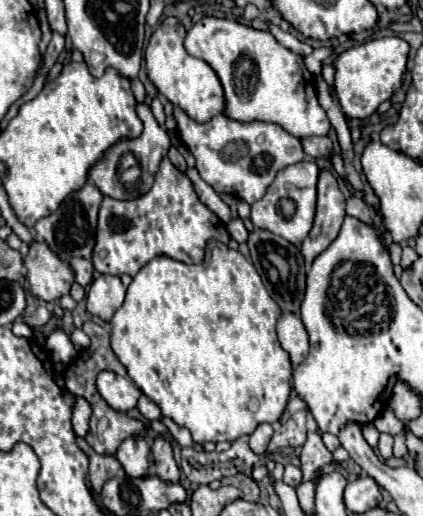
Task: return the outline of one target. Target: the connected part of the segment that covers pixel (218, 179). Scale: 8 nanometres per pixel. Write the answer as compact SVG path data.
M173 107L173 117L177 121L181 141L189 147L197 161L201 179L207 181L219 195L229 193L249 205L265 195L279 169L299 163L305 157L301 141L275 123L243 123L229 119L227 115L217 115L207 123L195 123L179 107Z

